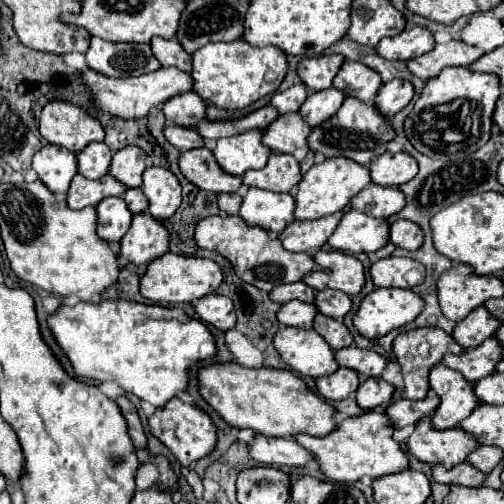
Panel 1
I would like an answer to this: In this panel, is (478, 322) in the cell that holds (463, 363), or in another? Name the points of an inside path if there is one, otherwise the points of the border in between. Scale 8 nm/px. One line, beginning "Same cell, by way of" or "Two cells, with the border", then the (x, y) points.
Two cells, with the border (464, 351), (476, 348), (485, 340), (494, 337)

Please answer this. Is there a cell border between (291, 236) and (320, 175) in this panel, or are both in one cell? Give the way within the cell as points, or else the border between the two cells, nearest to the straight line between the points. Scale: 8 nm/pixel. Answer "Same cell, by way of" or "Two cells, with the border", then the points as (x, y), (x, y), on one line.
Two cells, with the border (296, 219), (300, 221), (305, 221), (316, 220), (317, 218), (324, 218), (325, 216), (336, 214), (337, 212), (344, 210), (348, 205), (350, 205)

